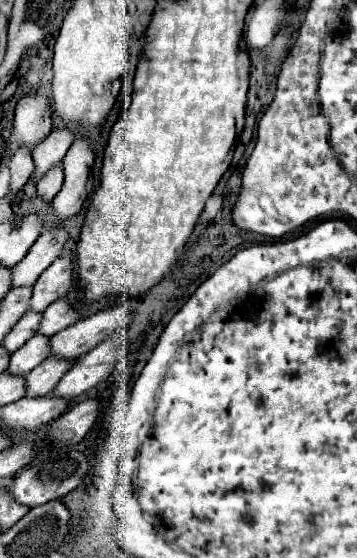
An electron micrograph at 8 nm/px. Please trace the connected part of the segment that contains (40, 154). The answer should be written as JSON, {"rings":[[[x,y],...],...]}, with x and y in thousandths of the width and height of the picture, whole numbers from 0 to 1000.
{"rings":[[[154,229],[98,269],[92,269],[92,290],[98,290],[98,308],[87,323],[104,330],[126,308],[148,297],[171,297],[188,269],[199,265],[210,244],[193,229]]]}

